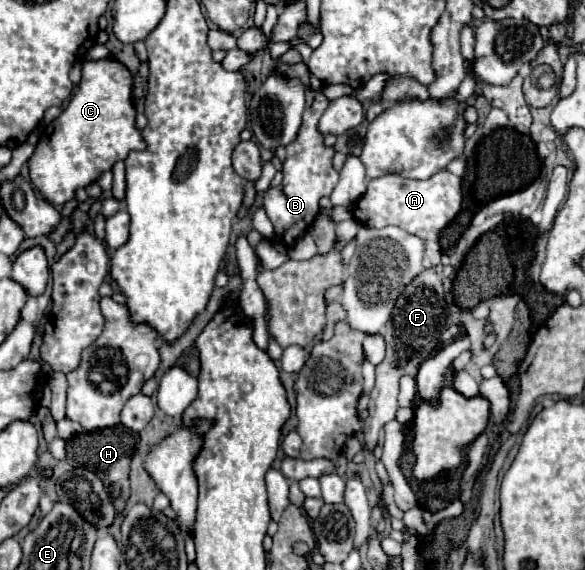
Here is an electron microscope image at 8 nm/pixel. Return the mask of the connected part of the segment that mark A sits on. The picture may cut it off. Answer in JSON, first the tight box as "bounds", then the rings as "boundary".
{"bounds":[352,170,462,240],"boundary":[[[442,170],[428,180],[408,180],[398,174],[386,174],[386,176],[380,176],[380,178],[374,178],[368,182],[368,190],[364,192],[364,196],[358,198],[356,204],[352,204],[352,214],[360,224],[364,224],[368,228],[384,228],[384,226],[394,224],[422,240],[436,240],[439,238],[442,228],[445,228],[461,211],[462,201],[461,178],[454,176],[448,170]]]}

